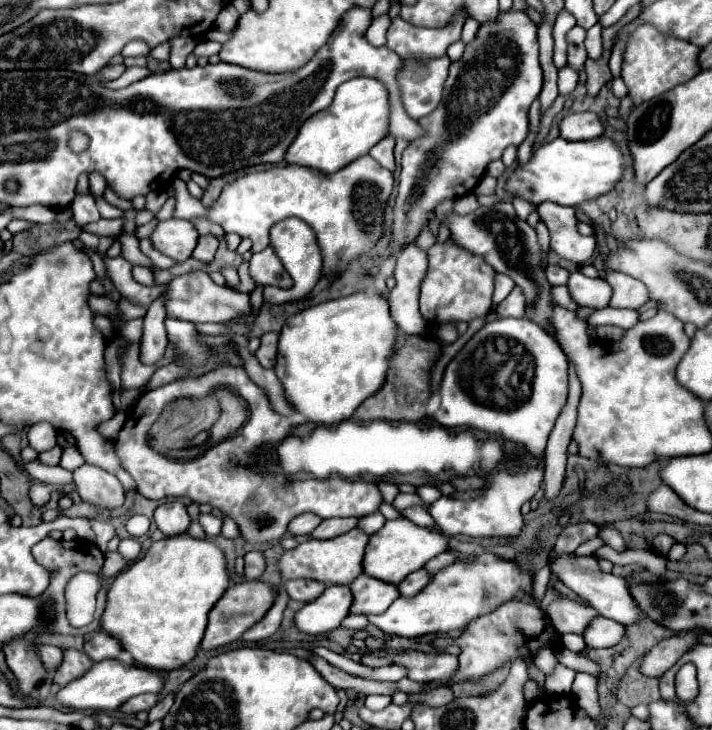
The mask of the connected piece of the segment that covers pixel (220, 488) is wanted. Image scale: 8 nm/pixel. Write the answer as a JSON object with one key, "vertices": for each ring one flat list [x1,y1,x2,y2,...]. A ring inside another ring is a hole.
{"vertices":[[221,368,215,372,209,372,201,378,181,378,167,386,161,386,157,390,145,392,127,422,123,424,117,442,115,452,121,462,121,466,127,470,127,474,133,478,137,492,145,498,163,498,163,496,187,496,199,504,211,504,213,508,219,508,223,514,233,518,241,530,241,536,247,542,271,542,285,534,287,524,305,512,317,514,319,518,365,518,379,510,383,504,383,496,373,482,363,480,343,480,343,478,327,478,327,480,315,480,315,482,279,482,277,478,269,474,255,474,247,470,245,466,251,462,253,452,261,446,275,446,285,436,289,436,291,422,279,414,275,414,265,398,265,392,257,388,247,372,243,368],[219,388,227,388,233,394,247,400,249,406,249,418,247,422,229,438,221,440,209,452,203,452,201,456,193,460,175,460,169,456,159,454,153,450,147,442,149,428,157,422,157,418,163,414,165,406,171,404,177,398,203,398,209,392,215,392]]}

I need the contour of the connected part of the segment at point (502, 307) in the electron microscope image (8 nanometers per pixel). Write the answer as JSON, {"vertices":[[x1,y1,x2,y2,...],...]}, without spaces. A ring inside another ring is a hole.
{"vertices":[[515,286,511,290,511,294,495,306,495,312,497,316,505,318,505,316,523,316,525,318,525,310,527,310,527,304,523,300,523,290,519,290,519,286]]}

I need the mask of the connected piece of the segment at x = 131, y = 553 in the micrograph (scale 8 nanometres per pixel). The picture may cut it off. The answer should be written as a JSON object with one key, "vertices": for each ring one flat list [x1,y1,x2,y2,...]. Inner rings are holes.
{"vertices":[[125,538,121,540,119,544,119,552,125,556,125,558,137,558,141,554,141,544,135,540,135,538]]}

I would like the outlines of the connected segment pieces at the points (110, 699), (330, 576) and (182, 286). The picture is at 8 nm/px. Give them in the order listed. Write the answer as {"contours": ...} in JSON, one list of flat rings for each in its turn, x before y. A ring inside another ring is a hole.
{"contours":[[[101,660,95,662,91,666,91,670,87,670,87,674,71,680,67,686,59,688,57,694,53,694,53,698,67,706,67,708,75,708,75,710,97,710,97,712,111,712,117,710,127,698,135,696,135,694,143,694,143,692,153,692,157,694,161,690,161,676,153,670,135,666,135,664,125,664,121,660]],[[357,528,333,540,307,540,293,550,285,550,277,560,277,568,283,580,305,578,305,580,319,580,325,584,351,584,361,574,361,560,367,540,369,536]],[[191,272,185,276,177,276,167,284,167,290,163,292,165,298,165,310,167,318,175,320,189,320,195,324,201,322,229,322,237,318,247,318,253,314,249,294,243,294,239,290,227,288,227,286,217,286,209,274,205,272]]]}

